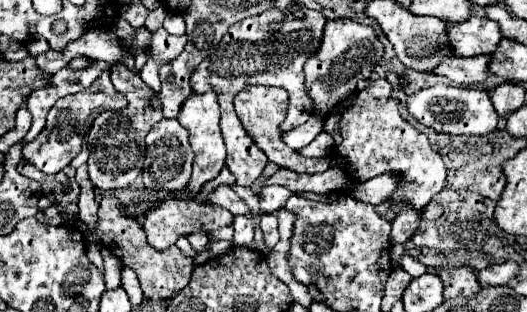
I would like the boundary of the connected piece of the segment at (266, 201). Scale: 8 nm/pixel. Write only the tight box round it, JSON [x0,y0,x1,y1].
[260,186,290,212]

